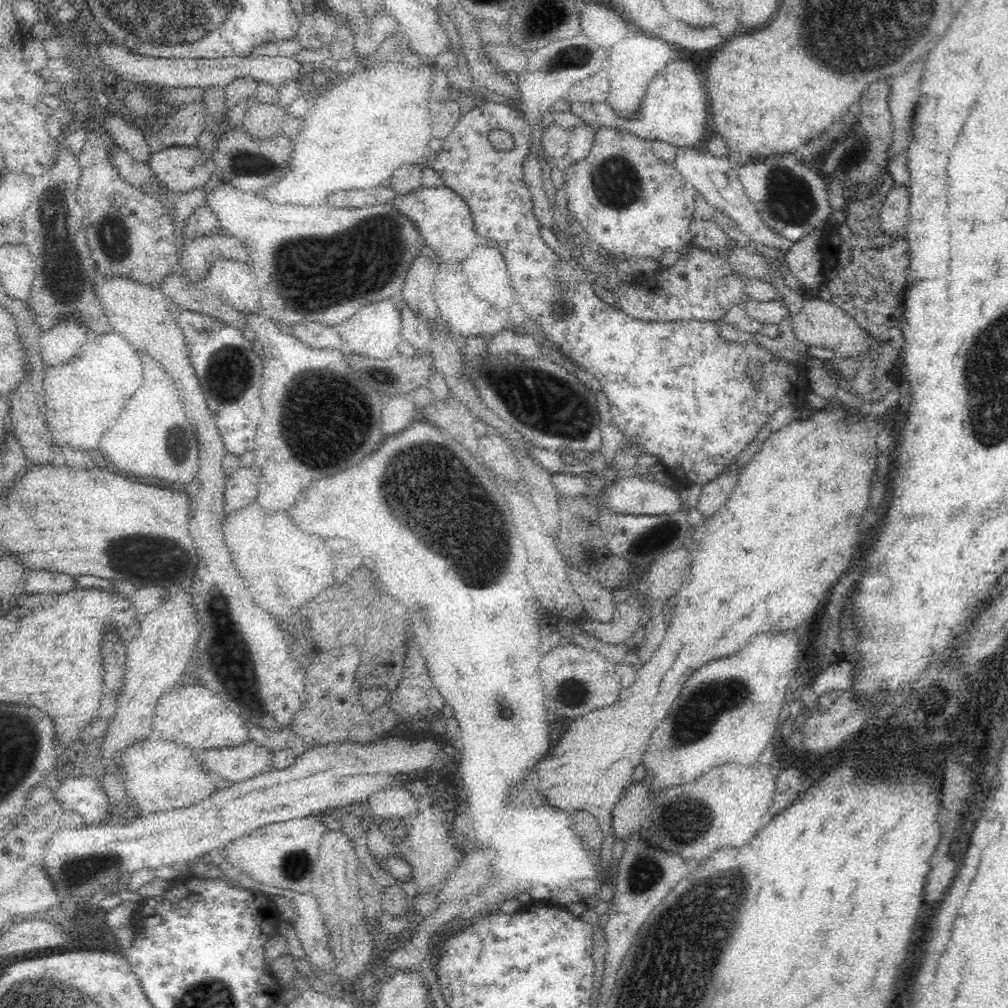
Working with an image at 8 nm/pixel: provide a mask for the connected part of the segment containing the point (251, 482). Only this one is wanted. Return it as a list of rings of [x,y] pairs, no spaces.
[[[240,465],[228,476],[224,492],[226,516],[242,510],[242,507],[256,500],[257,483],[258,480],[252,466],[247,468]]]

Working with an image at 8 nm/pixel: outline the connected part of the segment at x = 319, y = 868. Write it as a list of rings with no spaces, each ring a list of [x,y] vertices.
[[[326,829],[318,844],[318,858],[313,870],[312,895],[318,901],[325,924],[330,935],[330,949],[336,959],[333,975],[340,976],[340,983],[352,984],[359,978],[372,956],[372,943],[365,927],[365,904],[359,896],[357,871],[359,861],[354,851],[354,843],[350,836],[340,830]]]

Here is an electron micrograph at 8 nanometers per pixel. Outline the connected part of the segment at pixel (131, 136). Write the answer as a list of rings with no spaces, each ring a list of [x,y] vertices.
[[[107,113],[105,130],[109,130],[115,144],[128,152],[134,160],[143,163],[148,160],[148,156],[151,154],[150,147],[144,139],[142,131],[132,120],[126,121],[120,115]]]

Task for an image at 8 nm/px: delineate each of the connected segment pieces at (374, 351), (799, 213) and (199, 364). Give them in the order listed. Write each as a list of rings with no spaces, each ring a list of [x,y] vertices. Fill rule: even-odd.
[[[392,296],[364,305],[364,308],[358,309],[342,326],[340,326],[340,336],[342,340],[358,354],[366,354],[370,358],[390,358],[397,354],[398,344],[403,342],[401,333],[402,321],[399,313],[398,298]]]
[[[782,154],[782,156],[770,156],[768,160],[762,162],[752,162],[740,166],[737,171],[739,179],[745,188],[749,199],[755,204],[755,208],[762,219],[762,223],[776,235],[780,235],[790,242],[798,242],[803,236],[806,236],[814,228],[827,228],[832,221],[828,220],[830,216],[830,205],[828,204],[827,184],[820,178],[814,170],[810,170],[802,160],[798,164],[798,158],[794,154]]]
[[[177,309],[176,317],[226,451],[238,458],[244,452],[252,452],[255,448],[257,426],[263,414],[260,404],[263,359],[256,356],[258,348],[242,335],[240,329],[211,315]]]

